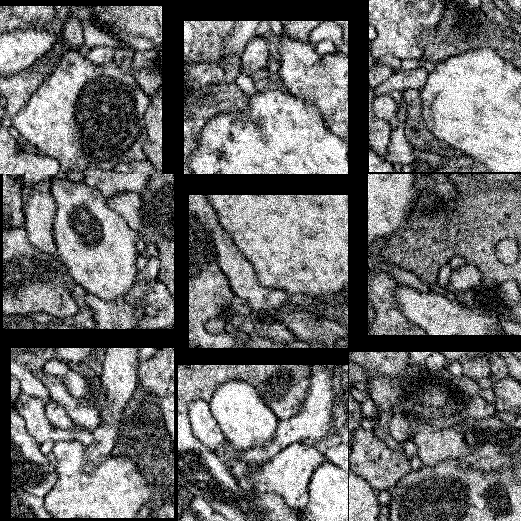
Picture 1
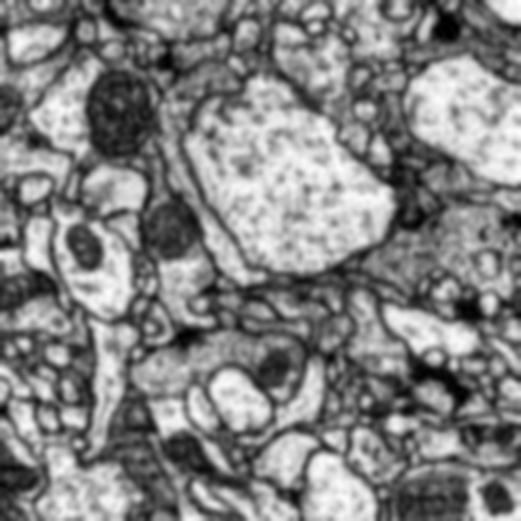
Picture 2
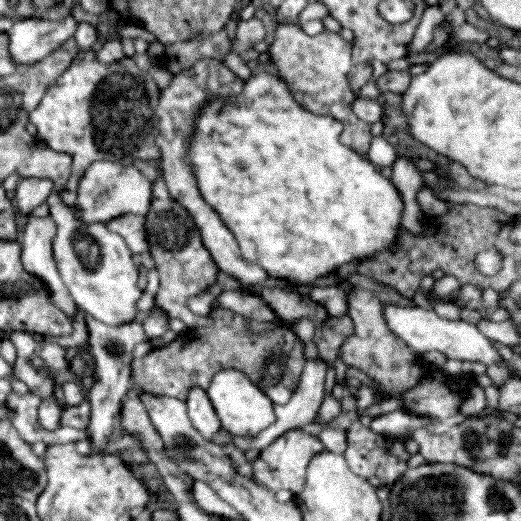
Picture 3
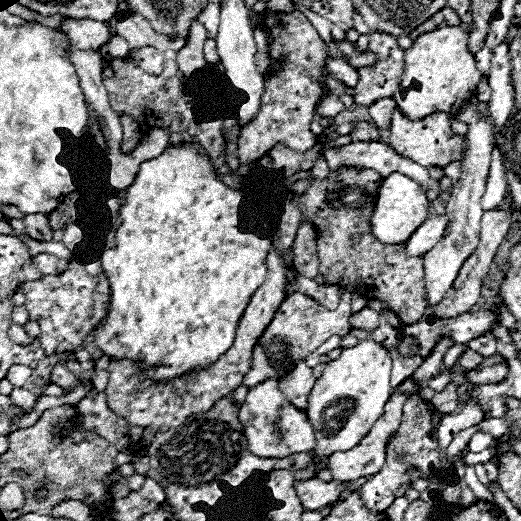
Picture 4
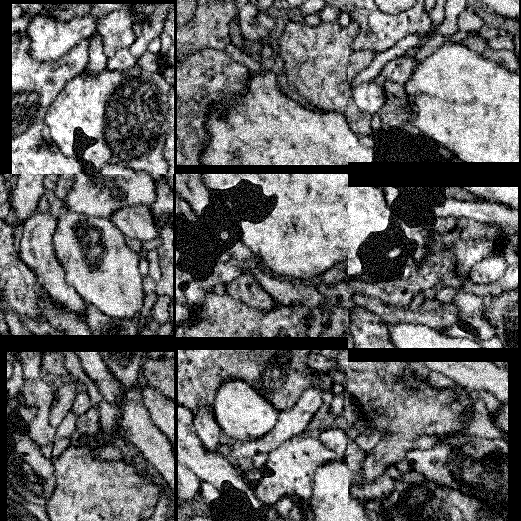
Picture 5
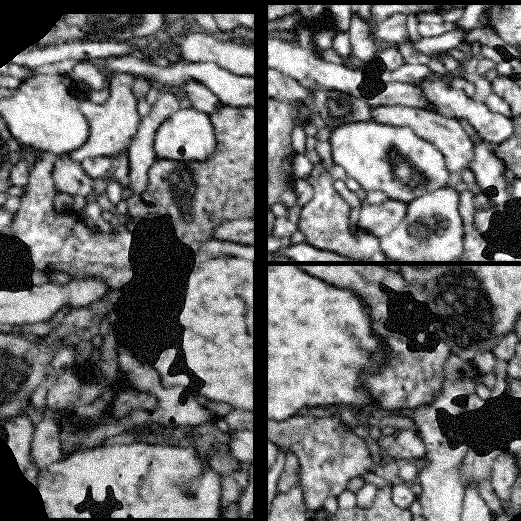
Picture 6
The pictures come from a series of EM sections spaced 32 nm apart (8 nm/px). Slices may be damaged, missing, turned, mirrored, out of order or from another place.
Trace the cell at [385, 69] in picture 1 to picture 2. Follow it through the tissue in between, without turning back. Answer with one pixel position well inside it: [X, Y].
[360, 75]

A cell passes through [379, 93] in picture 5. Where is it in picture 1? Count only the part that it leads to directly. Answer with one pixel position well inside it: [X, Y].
[384, 106]

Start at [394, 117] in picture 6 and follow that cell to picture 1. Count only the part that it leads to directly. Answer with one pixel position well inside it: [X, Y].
[41, 206]

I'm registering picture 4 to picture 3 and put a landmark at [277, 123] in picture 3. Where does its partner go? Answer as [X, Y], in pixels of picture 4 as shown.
[132, 312]

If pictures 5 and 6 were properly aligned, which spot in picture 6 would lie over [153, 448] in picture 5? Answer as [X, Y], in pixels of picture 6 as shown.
[244, 57]

